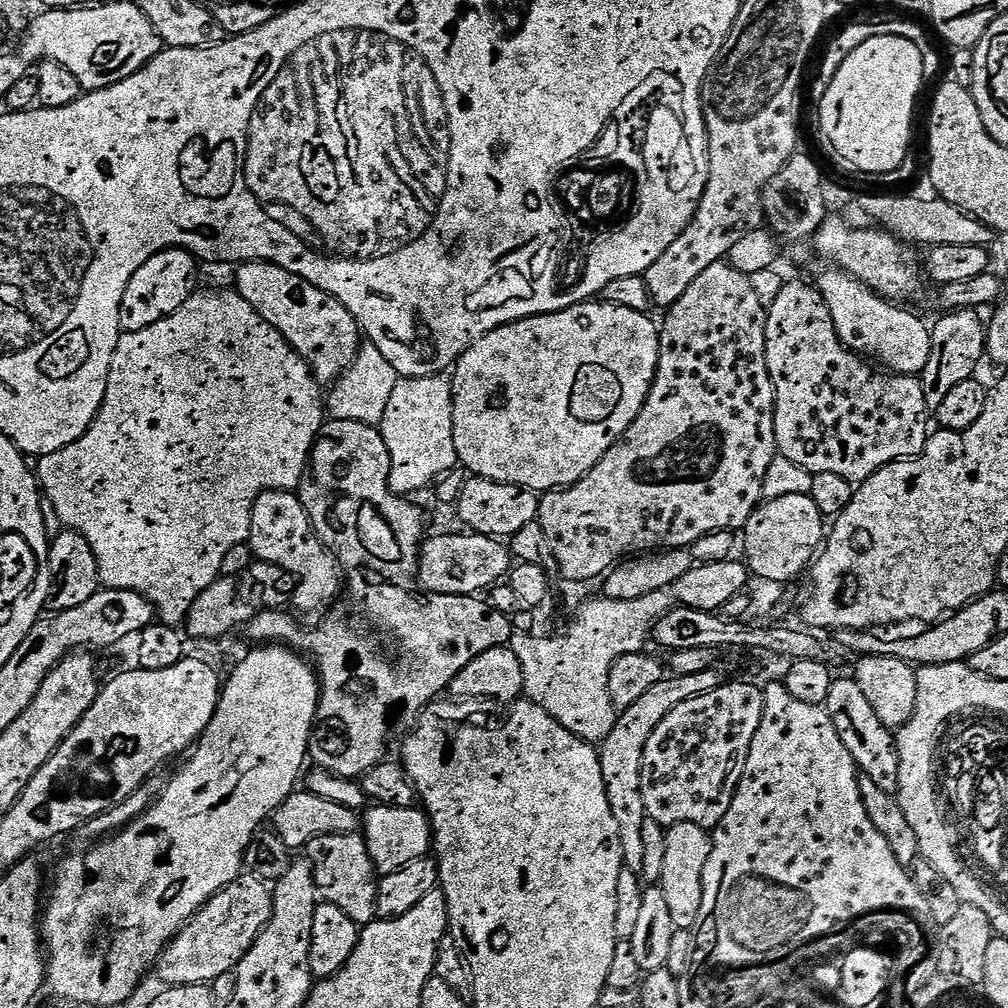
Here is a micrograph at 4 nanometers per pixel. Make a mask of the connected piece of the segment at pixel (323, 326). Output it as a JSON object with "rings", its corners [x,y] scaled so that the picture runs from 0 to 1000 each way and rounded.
{"rings":[[[247,258],[233,267],[233,289],[248,300],[259,313],[310,366],[310,373],[318,383],[329,383],[352,359],[359,342],[357,320],[323,288],[304,280],[296,272],[288,272],[268,258]]]}

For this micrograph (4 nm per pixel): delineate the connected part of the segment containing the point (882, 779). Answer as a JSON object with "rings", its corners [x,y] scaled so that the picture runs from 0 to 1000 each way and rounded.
{"rings":[[[847,673],[841,675],[826,674],[823,681],[823,692],[819,699],[823,716],[827,716],[827,724],[831,724],[831,732],[835,732],[835,740],[843,744],[850,763],[859,772],[864,772],[868,779],[883,788],[891,784],[891,744],[886,723],[880,722],[867,708],[857,686]]]}

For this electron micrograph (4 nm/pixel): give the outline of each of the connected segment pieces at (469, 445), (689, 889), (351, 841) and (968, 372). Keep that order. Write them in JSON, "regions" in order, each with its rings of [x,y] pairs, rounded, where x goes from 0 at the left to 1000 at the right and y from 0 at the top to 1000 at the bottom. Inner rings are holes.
{"regions":[[[[568,300],[564,306],[543,310],[537,313],[523,313],[508,317],[505,321],[486,327],[474,339],[467,341],[450,362],[448,375],[448,402],[450,403],[450,446],[455,463],[465,464],[469,473],[489,476],[499,480],[509,480],[515,484],[525,484],[530,489],[539,490],[564,484],[589,462],[610,440],[615,439],[621,427],[633,415],[637,403],[647,386],[651,374],[651,364],[655,358],[655,325],[642,310],[621,308],[621,304],[609,304],[598,300]]],[[[677,815],[662,822],[661,855],[657,858],[657,871],[654,880],[661,887],[661,896],[665,903],[665,915],[671,922],[689,922],[693,915],[693,904],[696,903],[696,867],[700,855],[706,846],[706,831],[703,822],[688,815]]],[[[358,826],[323,827],[312,831],[306,836],[304,852],[310,857],[313,883],[320,896],[335,899],[355,919],[371,914],[374,910],[375,866]]],[[[953,308],[951,310],[941,310],[934,313],[930,321],[924,322],[925,327],[925,346],[923,347],[923,359],[919,359],[915,370],[917,378],[917,390],[919,391],[919,399],[922,406],[928,407],[931,403],[935,403],[935,399],[940,392],[942,387],[946,387],[946,383],[951,383],[953,379],[965,376],[969,372],[968,364],[978,357],[978,321],[974,316],[973,311],[968,308]]]]}

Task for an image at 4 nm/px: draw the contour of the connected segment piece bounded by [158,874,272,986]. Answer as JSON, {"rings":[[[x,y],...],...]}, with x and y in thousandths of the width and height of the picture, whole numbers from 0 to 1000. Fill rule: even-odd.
{"rings":[[[239,868],[237,873],[208,891],[187,917],[167,936],[157,956],[160,977],[205,976],[229,965],[252,938],[270,906],[270,881],[257,869]]]}

